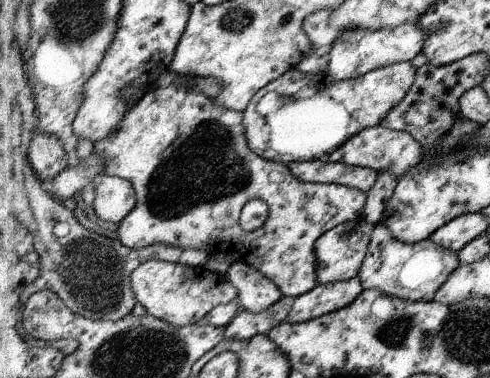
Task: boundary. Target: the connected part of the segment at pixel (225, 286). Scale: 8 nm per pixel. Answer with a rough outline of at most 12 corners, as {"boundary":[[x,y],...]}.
{"boundary":[[149,259],[139,302],[178,328],[240,298],[207,265]]}

